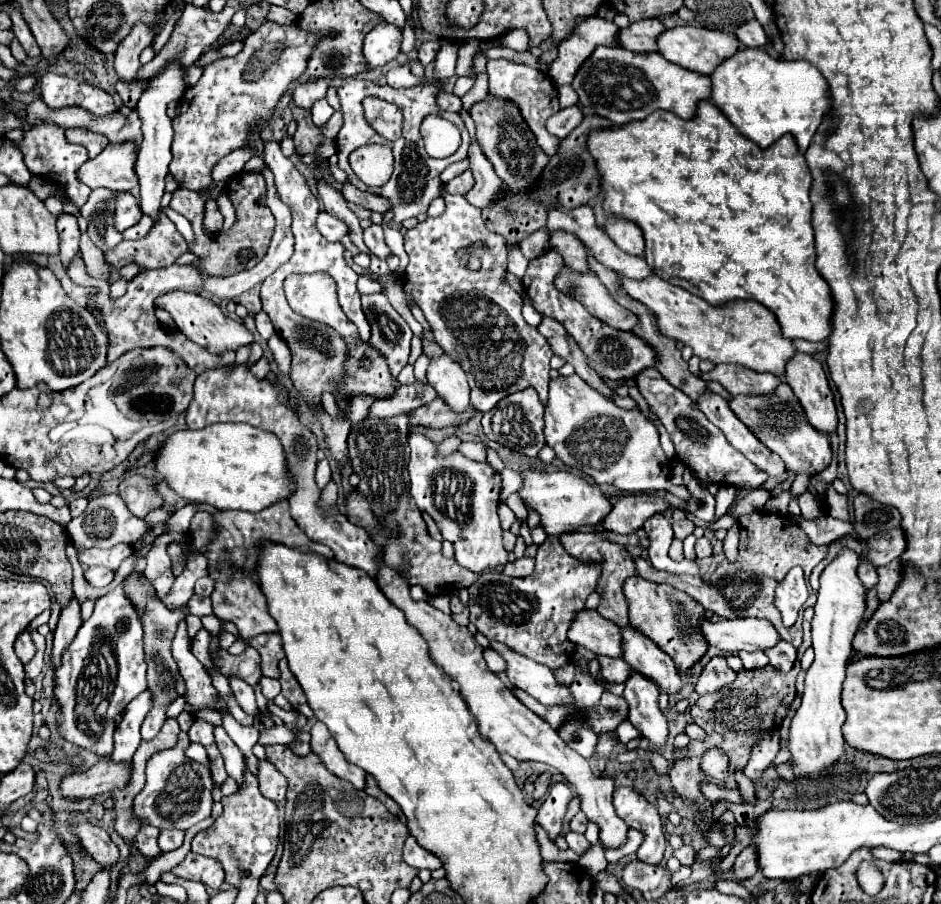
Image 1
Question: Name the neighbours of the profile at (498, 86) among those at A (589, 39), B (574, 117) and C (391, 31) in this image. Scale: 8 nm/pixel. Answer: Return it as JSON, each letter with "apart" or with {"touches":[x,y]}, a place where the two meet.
{"A":{"touches":[552,80]},"B":{"touches":[546,127]},"C":"apart"}

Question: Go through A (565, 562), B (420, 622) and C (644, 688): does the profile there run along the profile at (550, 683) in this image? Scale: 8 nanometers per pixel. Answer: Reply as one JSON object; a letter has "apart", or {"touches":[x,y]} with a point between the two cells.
{"A":{"touches":[524,655]},"B":{"touches":[507,683]},"C":"apart"}

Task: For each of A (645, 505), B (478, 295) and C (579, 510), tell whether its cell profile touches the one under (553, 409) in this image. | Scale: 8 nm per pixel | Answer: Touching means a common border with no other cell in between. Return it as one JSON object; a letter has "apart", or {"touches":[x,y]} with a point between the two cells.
{"A":{"touches":[640,493]},"B":{"touches":[547,392]},"C":{"touches":[591,480]}}

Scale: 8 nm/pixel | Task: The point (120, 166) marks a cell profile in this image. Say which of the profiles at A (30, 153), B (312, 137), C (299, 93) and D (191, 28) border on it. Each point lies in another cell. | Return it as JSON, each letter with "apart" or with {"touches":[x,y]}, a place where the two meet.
{"A":{"touches":[78,177]},"B":"apart","C":"apart","D":"apart"}

